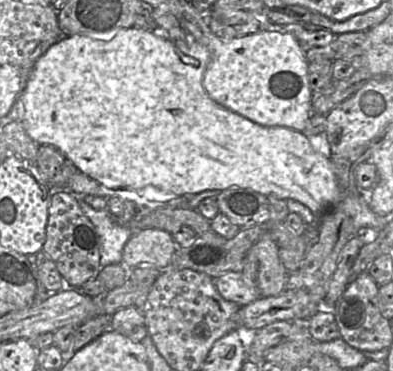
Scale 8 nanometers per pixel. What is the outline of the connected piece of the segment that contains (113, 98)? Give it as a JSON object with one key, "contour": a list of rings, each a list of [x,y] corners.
{"contour":[[[135,27],[119,29],[112,34],[110,40],[97,39],[87,35],[66,36],[52,45],[35,63],[26,87],[21,93],[24,115],[21,120],[28,135],[38,144],[48,144],[59,149],[82,173],[102,183],[119,179],[120,186],[133,187],[134,192],[128,196],[117,195],[124,204],[124,213],[116,217],[121,224],[139,221],[149,215],[152,201],[166,202],[183,195],[195,195],[206,190],[225,190],[230,187],[250,189],[265,196],[279,199],[296,200],[308,207],[318,218],[328,212],[339,200],[341,188],[330,159],[316,151],[309,138],[302,132],[286,127],[267,127],[254,123],[244,116],[238,115],[213,101],[206,93],[203,78],[210,61],[210,52],[202,44],[194,41],[188,45],[185,41],[173,44],[153,35],[152,31]]]}

